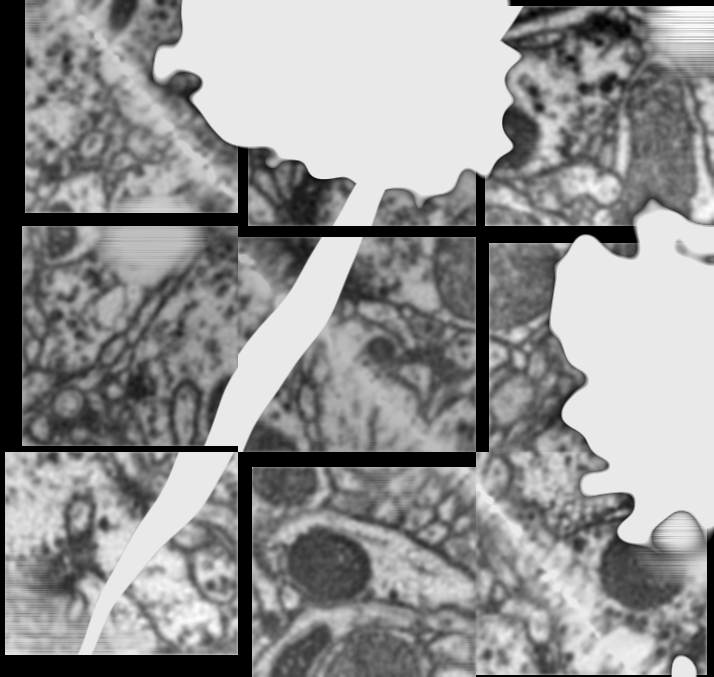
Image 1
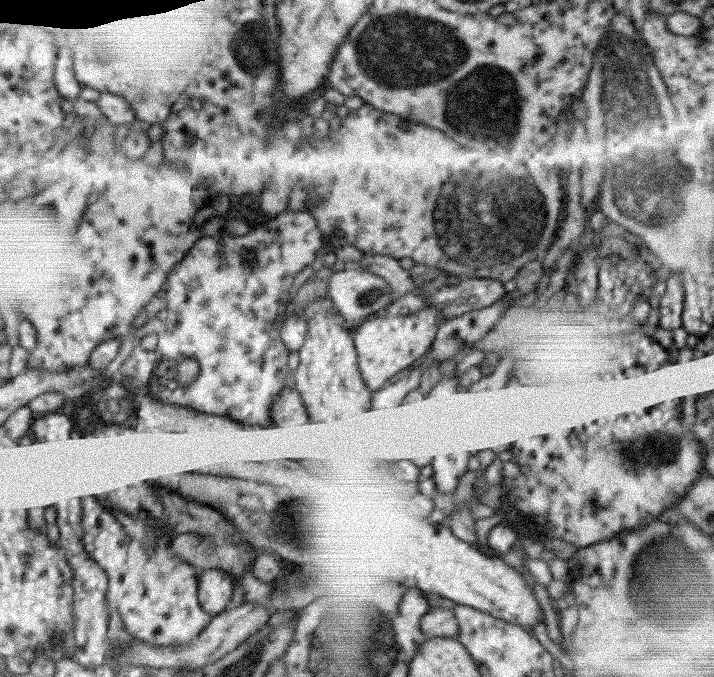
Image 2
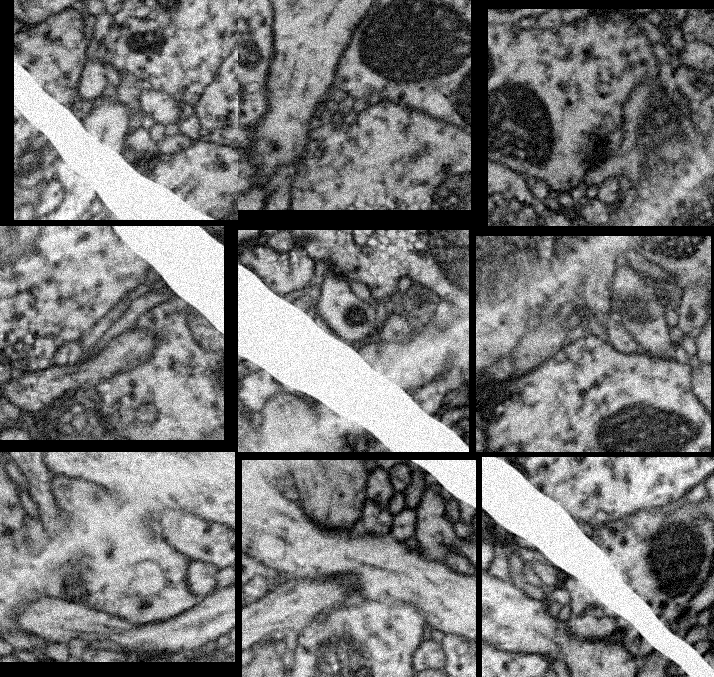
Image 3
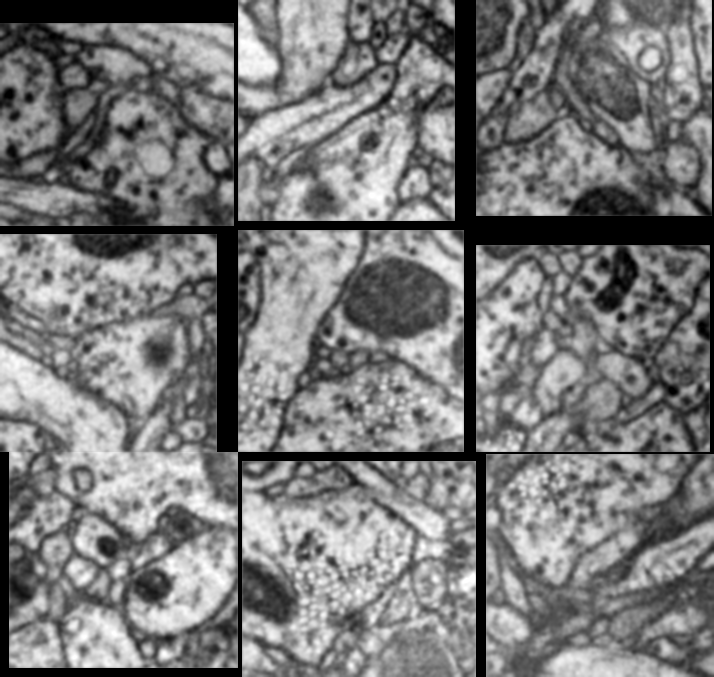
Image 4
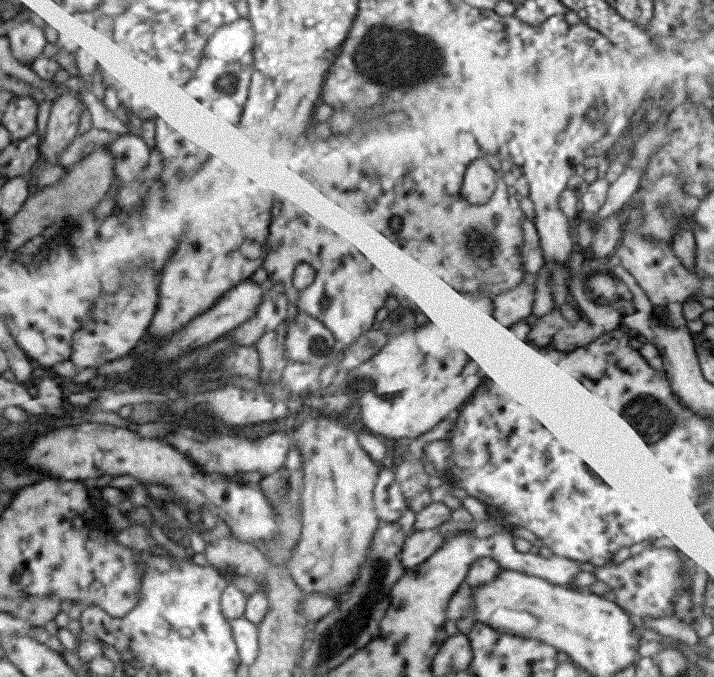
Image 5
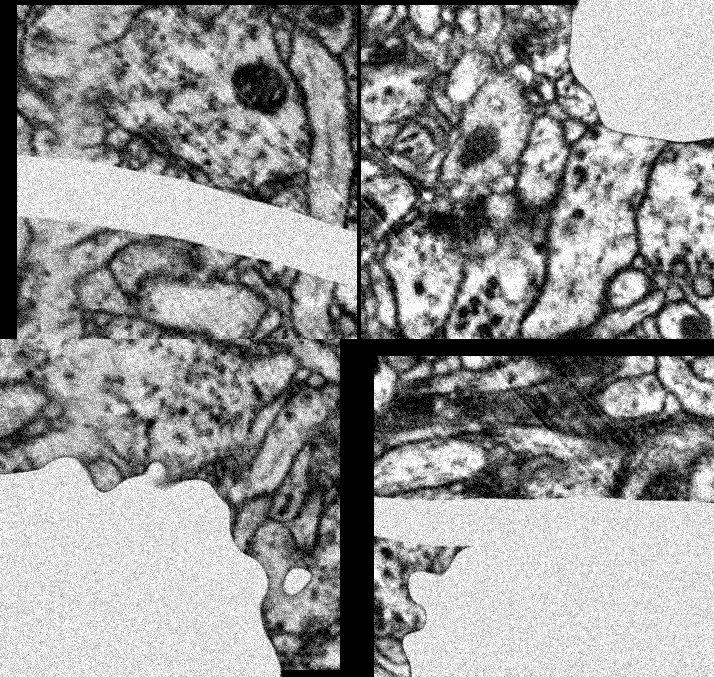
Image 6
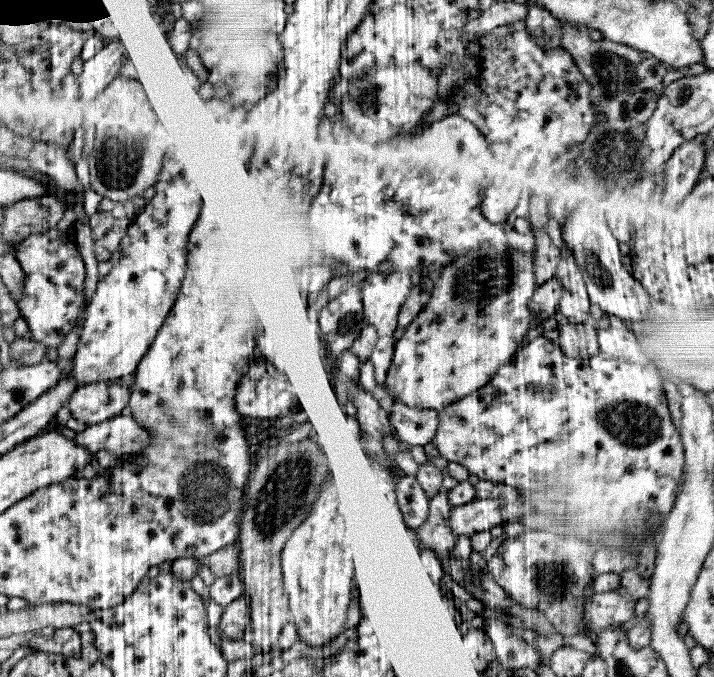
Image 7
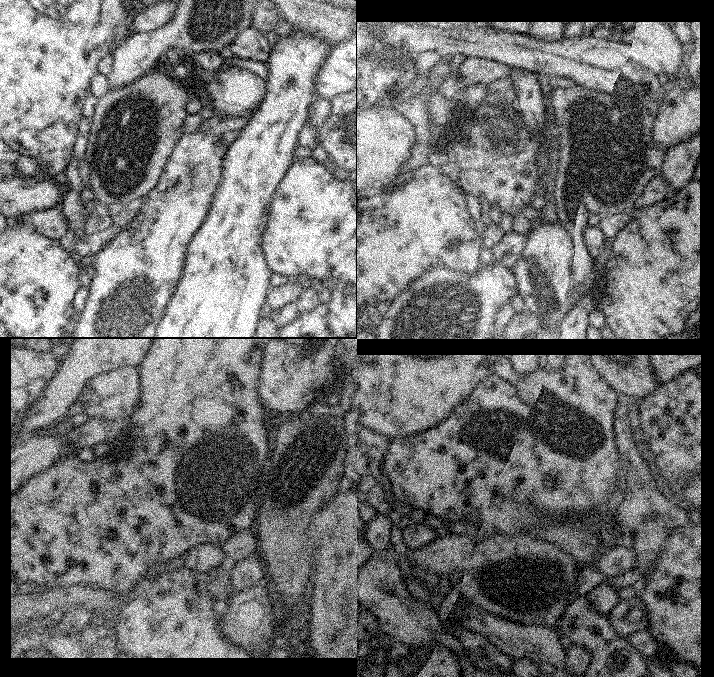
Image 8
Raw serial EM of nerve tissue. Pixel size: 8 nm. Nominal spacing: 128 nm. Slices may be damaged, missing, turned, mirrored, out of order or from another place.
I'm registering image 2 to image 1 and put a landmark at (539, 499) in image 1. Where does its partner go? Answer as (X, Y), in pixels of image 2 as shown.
(555, 503)

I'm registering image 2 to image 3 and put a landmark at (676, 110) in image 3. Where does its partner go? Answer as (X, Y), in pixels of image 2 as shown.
(648, 79)

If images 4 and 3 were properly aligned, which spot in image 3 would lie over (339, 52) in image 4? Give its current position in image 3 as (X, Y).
(359, 527)

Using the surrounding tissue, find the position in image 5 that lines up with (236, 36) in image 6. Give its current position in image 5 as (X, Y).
(615, 362)

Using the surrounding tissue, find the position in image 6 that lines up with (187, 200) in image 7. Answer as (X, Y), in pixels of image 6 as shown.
(556, 182)

